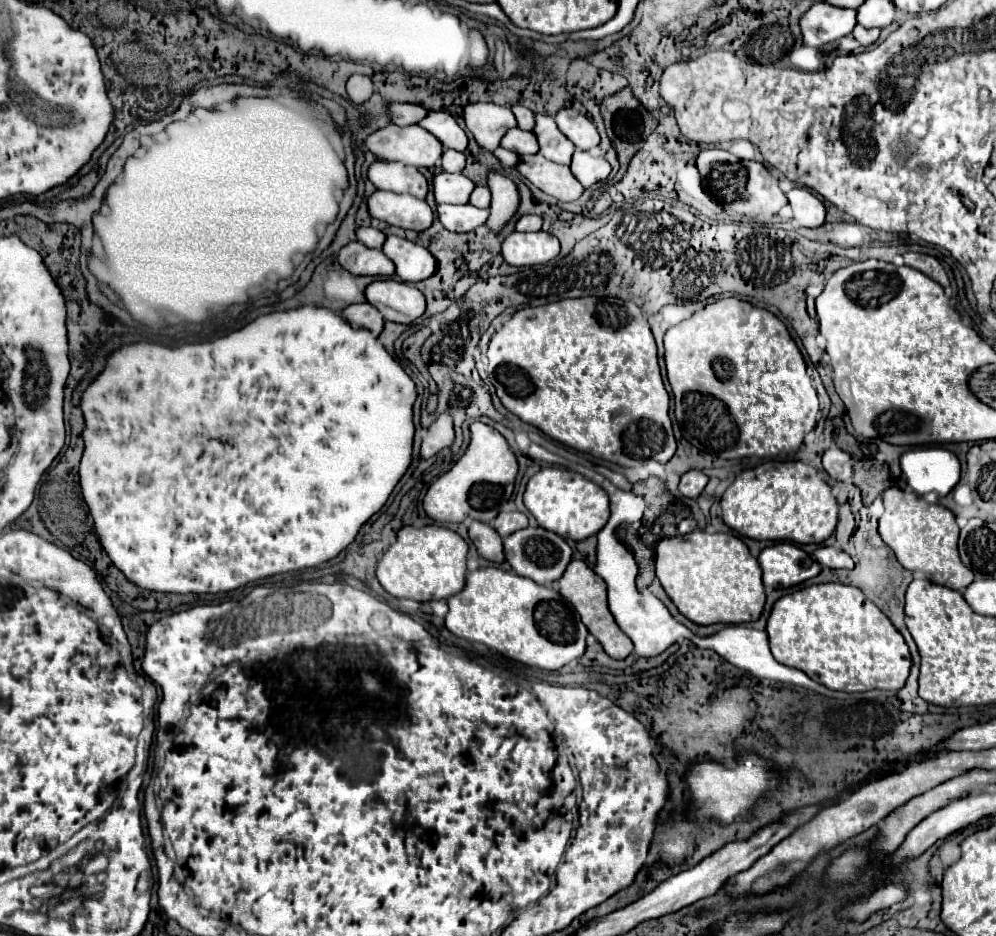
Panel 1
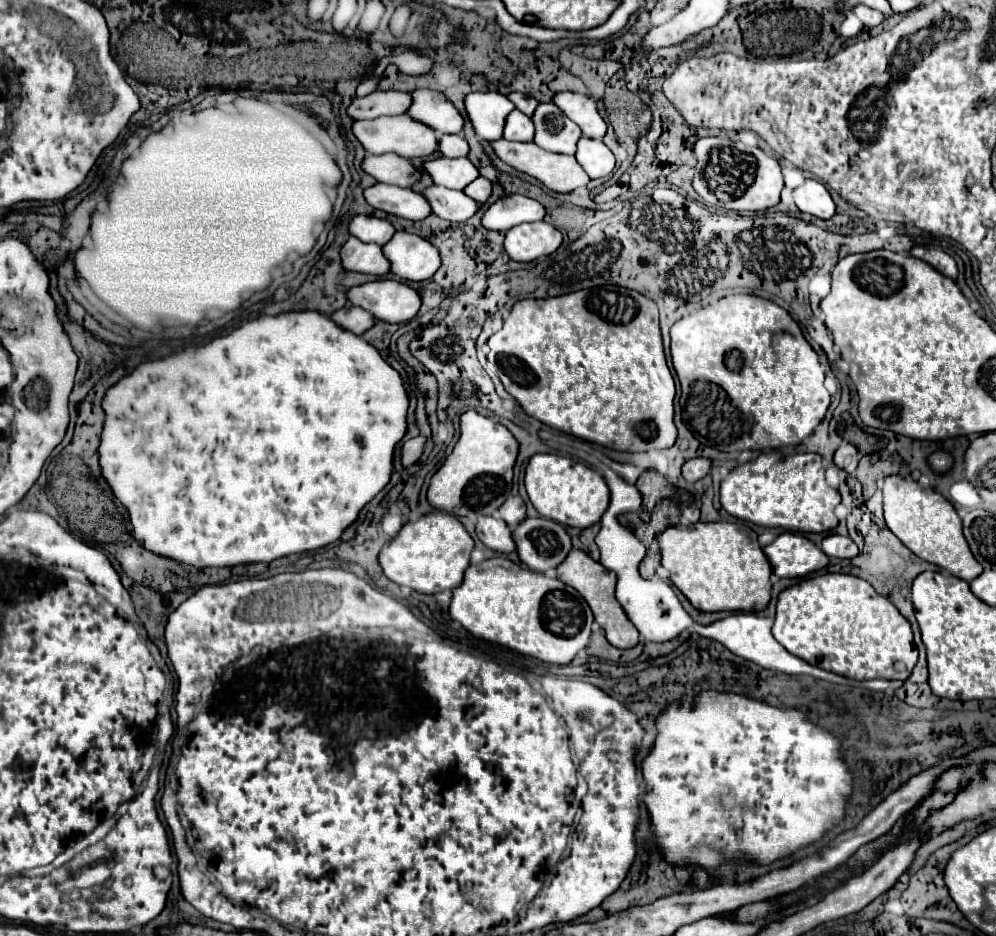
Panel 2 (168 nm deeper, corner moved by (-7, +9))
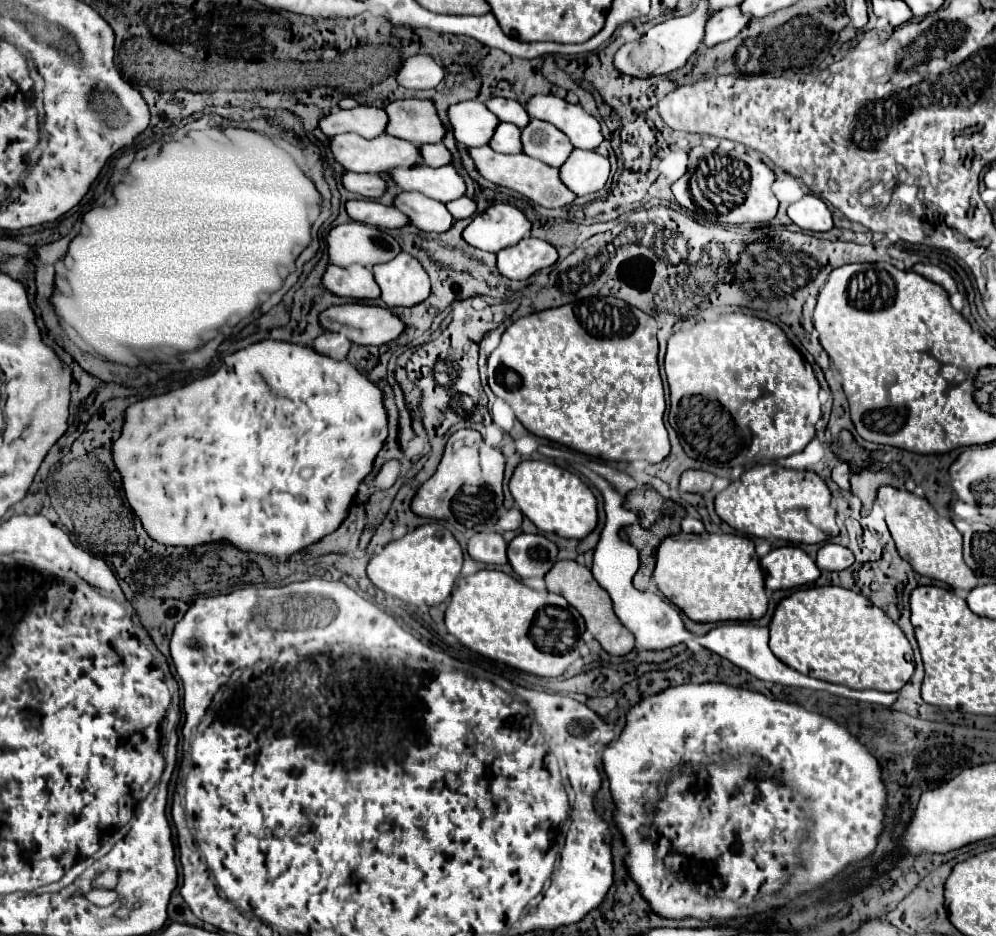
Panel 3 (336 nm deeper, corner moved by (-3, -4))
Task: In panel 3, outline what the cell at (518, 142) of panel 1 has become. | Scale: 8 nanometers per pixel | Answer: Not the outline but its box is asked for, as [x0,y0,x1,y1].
[489,123,521,155]

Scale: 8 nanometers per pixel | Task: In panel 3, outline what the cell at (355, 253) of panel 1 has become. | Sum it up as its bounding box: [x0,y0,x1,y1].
[323,267,379,299]

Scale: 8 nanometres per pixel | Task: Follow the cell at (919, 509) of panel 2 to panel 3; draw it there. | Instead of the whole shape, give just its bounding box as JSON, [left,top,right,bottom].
[877,485,977,591]

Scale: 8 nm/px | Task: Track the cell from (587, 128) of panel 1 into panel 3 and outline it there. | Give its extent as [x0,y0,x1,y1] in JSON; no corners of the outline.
[527,95,603,149]

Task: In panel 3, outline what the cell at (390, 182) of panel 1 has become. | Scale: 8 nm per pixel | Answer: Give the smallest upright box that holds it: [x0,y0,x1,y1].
[343,173,385,199]

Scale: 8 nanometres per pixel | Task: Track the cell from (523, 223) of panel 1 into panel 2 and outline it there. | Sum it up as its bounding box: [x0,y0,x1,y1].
[483,194,545,230]

